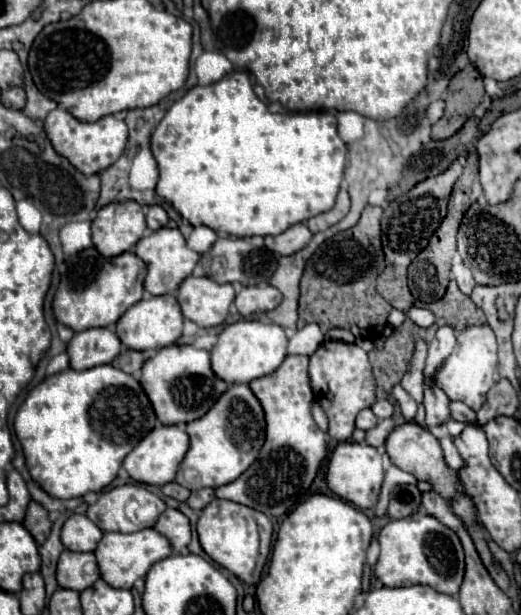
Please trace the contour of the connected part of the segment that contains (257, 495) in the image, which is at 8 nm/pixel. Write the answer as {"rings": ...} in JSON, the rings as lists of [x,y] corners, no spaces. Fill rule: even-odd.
{"rings":[[[287,355],[277,371],[259,377],[249,383],[255,397],[261,401],[265,413],[265,443],[261,447],[259,459],[237,477],[233,483],[215,489],[215,497],[229,499],[251,509],[257,509],[269,517],[281,517],[299,505],[301,495],[313,483],[319,463],[327,453],[325,433],[315,425],[311,415],[313,391],[309,385],[309,359],[303,355]],[[291,449],[291,451],[281,451]]]}

